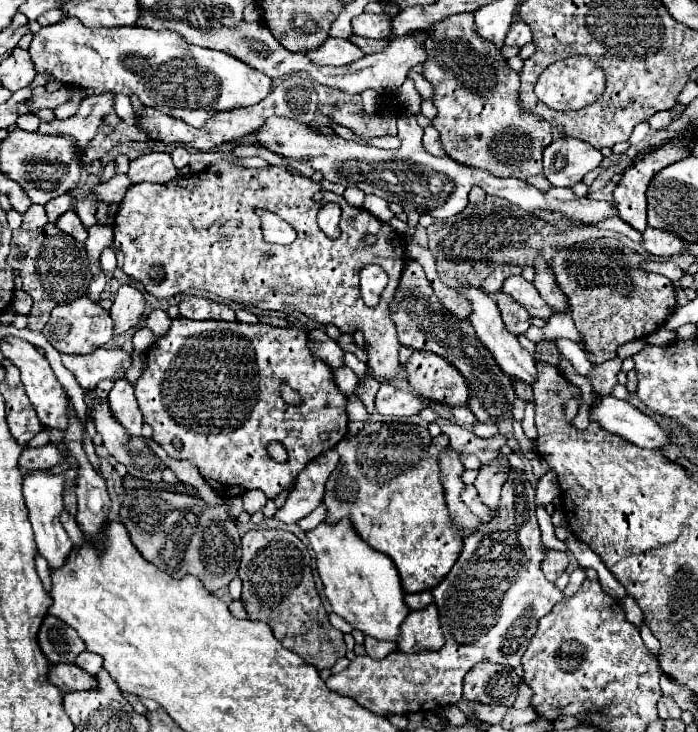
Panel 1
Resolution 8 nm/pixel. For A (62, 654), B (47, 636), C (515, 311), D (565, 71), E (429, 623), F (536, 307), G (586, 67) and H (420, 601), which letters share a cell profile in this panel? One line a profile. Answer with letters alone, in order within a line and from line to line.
A B
C
D G
E
F
H

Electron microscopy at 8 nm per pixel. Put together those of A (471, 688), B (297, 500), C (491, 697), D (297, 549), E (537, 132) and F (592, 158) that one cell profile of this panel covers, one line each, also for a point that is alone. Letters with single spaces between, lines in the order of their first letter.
A C
B
D
E
F

